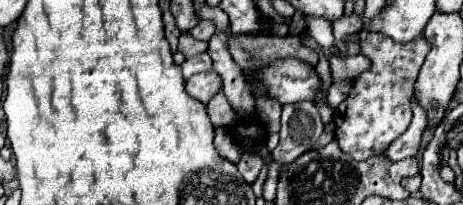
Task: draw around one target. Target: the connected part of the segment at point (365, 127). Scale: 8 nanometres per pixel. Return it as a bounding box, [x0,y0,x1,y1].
[333,34,431,160]

